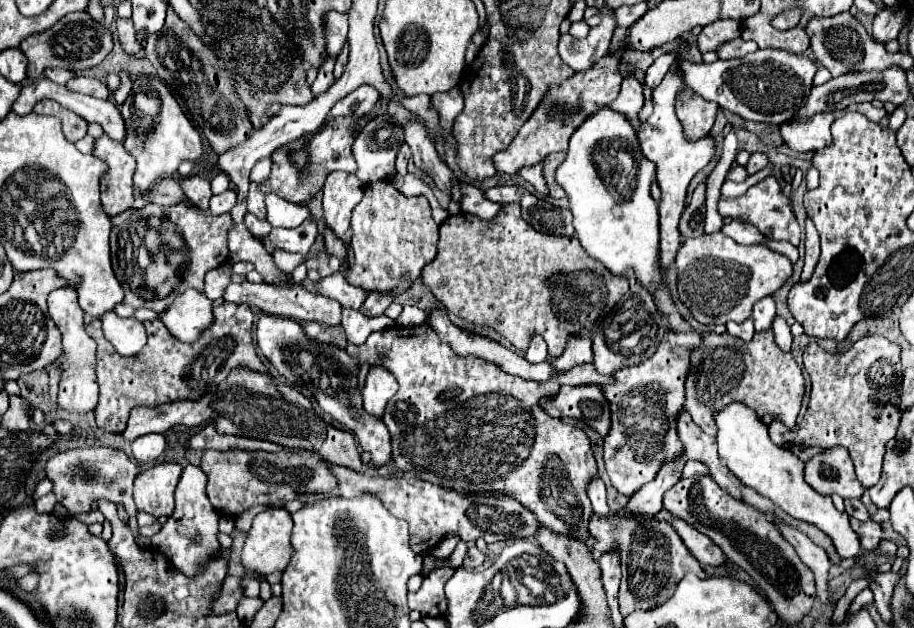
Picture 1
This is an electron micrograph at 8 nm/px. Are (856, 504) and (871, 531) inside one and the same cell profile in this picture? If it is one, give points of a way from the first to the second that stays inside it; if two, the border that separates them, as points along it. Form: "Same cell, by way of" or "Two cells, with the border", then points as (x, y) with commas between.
Two cells, with the border (849, 517), (855, 517), (855, 519), (859, 519), (859, 521), (863, 521), (863, 523), (870, 520)

